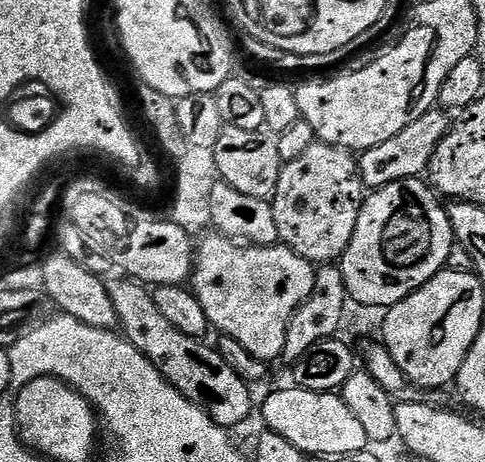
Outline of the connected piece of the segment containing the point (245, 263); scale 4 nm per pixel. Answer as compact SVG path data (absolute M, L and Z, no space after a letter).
M218 233L198 240L195 247L195 266L189 286L195 292L201 309L219 335L233 337L245 345L254 359L278 360L283 353L285 333L295 310L312 292L315 267L308 259L282 245L257 247L244 245Z

